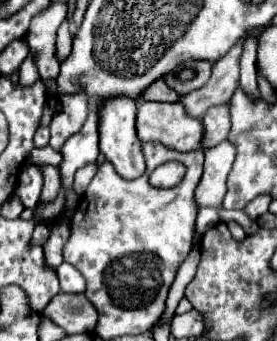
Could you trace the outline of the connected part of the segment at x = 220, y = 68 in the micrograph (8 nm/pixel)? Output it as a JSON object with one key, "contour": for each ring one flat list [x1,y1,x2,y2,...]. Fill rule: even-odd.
{"contour":[[241,36,239,42,219,62,213,64,213,76,209,78,209,84,183,96,181,104,185,104,191,116,203,116,207,108,231,100,233,92,239,86,239,60,241,60,245,38,247,36]]}

